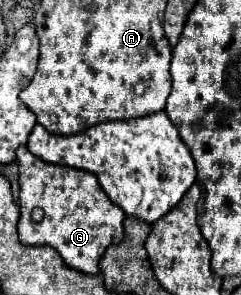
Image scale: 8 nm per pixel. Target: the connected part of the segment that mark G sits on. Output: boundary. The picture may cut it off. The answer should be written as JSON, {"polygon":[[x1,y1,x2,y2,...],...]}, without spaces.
{"polygon":[[27,146,17,148,17,164,19,164,19,186,21,186,21,194,19,194,21,216,19,216,17,230,19,230,21,244,29,244,29,246,47,244,61,254,63,262,69,268,75,268,83,274,97,274,99,258,103,256,107,246,123,240,125,212,107,198,107,194,97,182,97,176,93,176,91,172,69,168,69,166,59,166,59,164,49,164,33,156,27,150]]}

